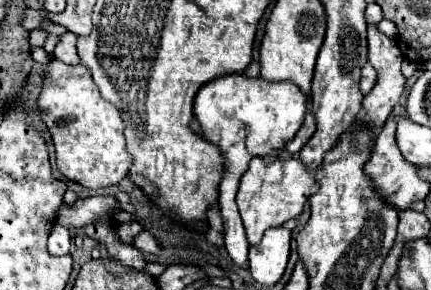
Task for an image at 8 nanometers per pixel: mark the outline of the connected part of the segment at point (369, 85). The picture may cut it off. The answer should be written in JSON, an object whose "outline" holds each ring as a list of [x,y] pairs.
{"outline":[[[367,63],[365,67],[363,67],[363,71],[361,71],[361,93],[363,95],[367,95],[373,87],[375,87],[375,81],[377,81],[377,73],[375,73],[375,69],[373,69],[373,65],[371,63]]]}

